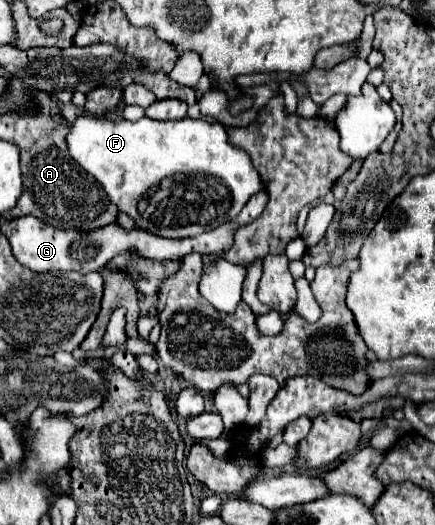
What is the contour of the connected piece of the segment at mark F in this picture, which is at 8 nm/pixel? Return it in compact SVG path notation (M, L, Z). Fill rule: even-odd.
M82 114L76 118L76 124L72 124L66 142L70 156L86 172L96 176L110 200L130 218L134 218L136 226L164 238L188 238L214 230L222 222L234 220L244 208L244 204L250 200L250 196L264 188L260 174L252 166L250 156L244 150L232 146L228 142L226 128L214 120L184 118L176 122L160 122L142 118L138 122L110 122L104 116ZM162 178L176 178L178 184L160 186Z

